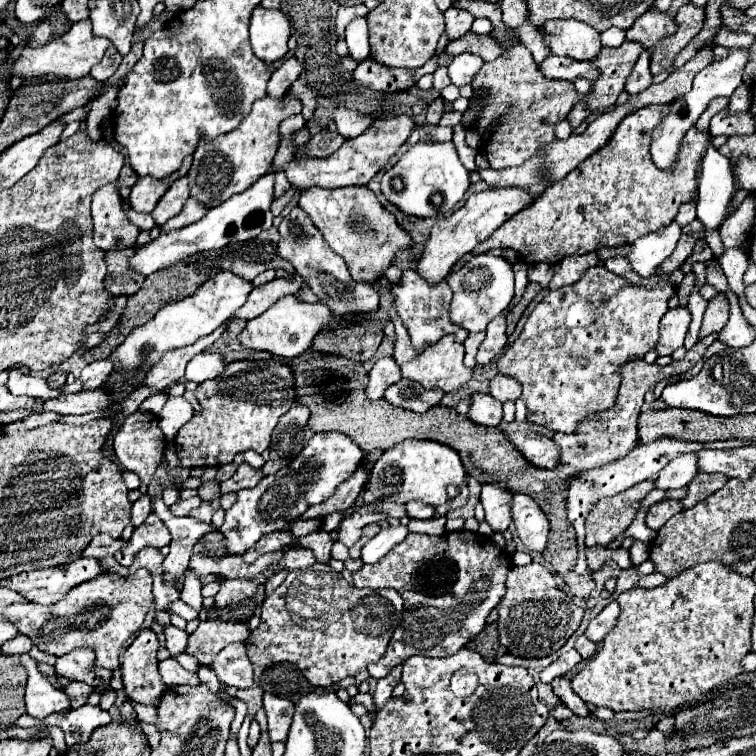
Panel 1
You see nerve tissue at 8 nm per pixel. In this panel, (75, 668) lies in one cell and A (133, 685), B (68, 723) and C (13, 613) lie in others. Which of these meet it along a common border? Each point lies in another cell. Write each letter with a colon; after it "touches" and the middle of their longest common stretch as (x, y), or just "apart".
A: apart
B: apart
C: touches (82, 647)

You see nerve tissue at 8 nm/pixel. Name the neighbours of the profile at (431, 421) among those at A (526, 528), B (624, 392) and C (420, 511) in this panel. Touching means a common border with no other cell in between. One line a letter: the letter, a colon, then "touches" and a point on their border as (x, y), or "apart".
A: touches (541, 511)
B: touches (571, 467)
C: apart

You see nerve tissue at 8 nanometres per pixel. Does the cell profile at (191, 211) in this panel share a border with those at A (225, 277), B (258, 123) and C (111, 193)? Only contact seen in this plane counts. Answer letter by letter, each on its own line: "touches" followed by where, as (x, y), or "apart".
A: apart
B: touches (199, 201)
C: apart

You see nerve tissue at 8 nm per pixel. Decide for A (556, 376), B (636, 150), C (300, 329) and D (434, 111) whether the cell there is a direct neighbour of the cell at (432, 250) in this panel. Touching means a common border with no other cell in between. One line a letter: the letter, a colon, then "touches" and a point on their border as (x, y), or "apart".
A: apart
B: touches (500, 225)
C: apart
D: apart

